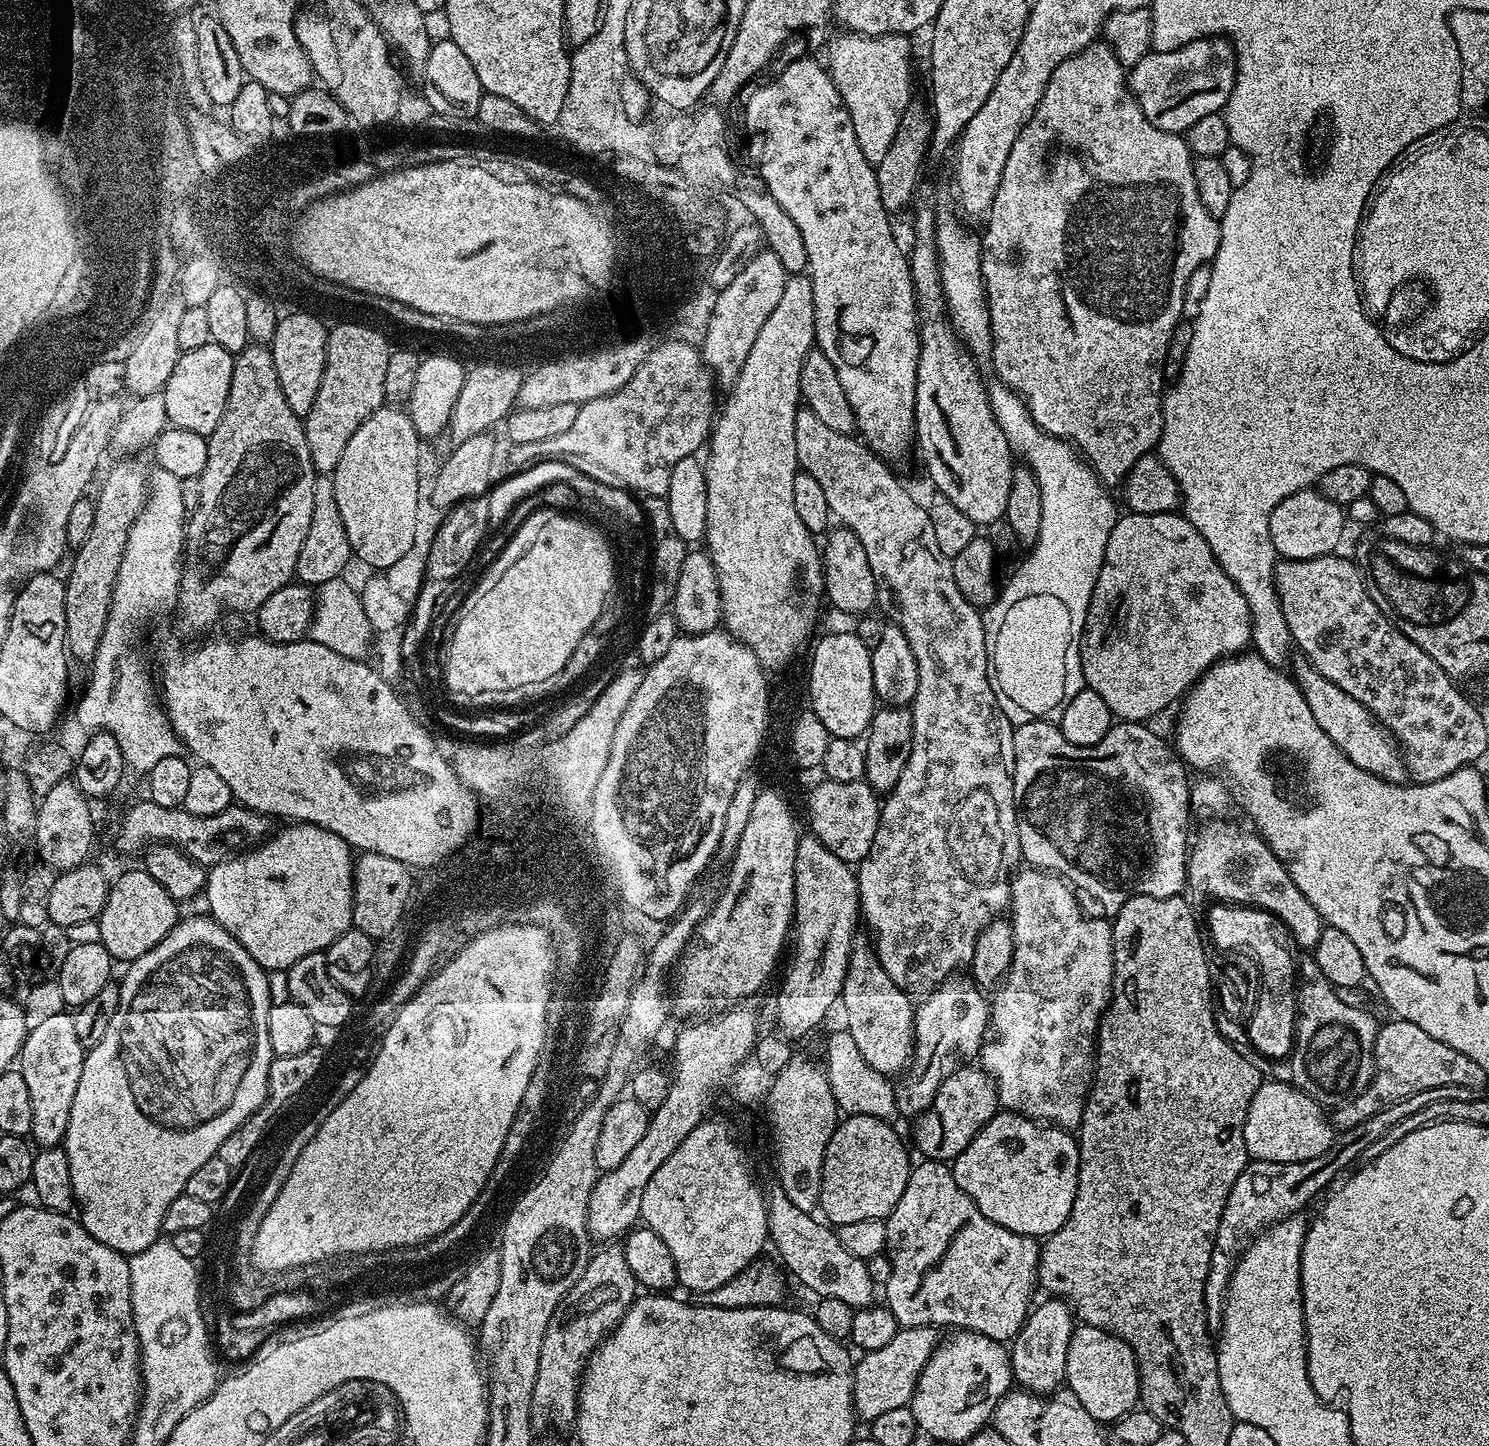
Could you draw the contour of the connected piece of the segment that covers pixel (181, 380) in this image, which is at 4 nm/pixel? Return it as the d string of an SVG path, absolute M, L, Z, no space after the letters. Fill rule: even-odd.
M210 343L198 346L198 350L181 352L174 366L174 374L164 384L167 423L173 428L194 430L194 434L211 436L212 431L222 422L226 410L226 398L230 394L233 353L222 350L222 346Z

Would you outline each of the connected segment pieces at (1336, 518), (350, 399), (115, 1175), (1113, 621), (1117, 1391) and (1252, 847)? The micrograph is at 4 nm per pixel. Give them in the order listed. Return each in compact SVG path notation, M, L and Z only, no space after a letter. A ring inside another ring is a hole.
M1312 486L1290 494L1290 498L1282 498L1268 519L1270 542L1274 542L1277 557L1286 560L1309 560L1333 555L1344 536L1344 524L1346 525L1345 509L1330 502L1330 498Z
M340 324L329 331L322 386L318 386L314 406L310 406L307 416L303 417L306 446L317 473L335 472L338 458L342 458L342 450L346 450L346 442L354 438L354 430L358 430L374 410L385 407L389 351L387 338L376 328L367 328L364 324Z
M204 916L181 919L170 930L170 934L166 934L166 938L154 946L154 950L142 954L142 958L127 965L128 973L124 980L119 981L118 1010L114 1010L114 1018L110 1018L110 1026L106 1034L102 1034L102 1042L87 1049L82 1078L78 1078L78 1090L74 1093L74 1106L70 1106L70 1126L66 1126L62 1147L70 1162L70 1182L74 1186L80 1225L91 1236L98 1238L98 1242L125 1254L146 1250L146 1246L161 1239L164 1232L162 1218L166 1218L170 1202L184 1195L184 1187L191 1175L205 1162L210 1162L210 1158L220 1155L222 1142L226 1142L234 1130L242 1127L264 1105L264 1099L268 1096L268 1075L274 1059L270 1034L266 1030L273 1005L268 992L268 972L258 962L254 962L254 958L250 958L240 941L234 939L218 921Z
M1128 512L1117 519L1114 530L1110 530L1110 538L1106 542L1102 570L1098 574L1098 582L1092 591L1086 622L1082 627L1080 637L1080 661L1082 662L1084 683L1102 697L1102 702L1106 702L1106 706L1110 706L1113 717L1117 721L1151 721L1151 716L1156 716L1163 708L1170 707L1176 699L1177 703L1211 664L1215 664L1223 657L1234 656L1245 651L1251 643L1252 615L1250 614L1250 606L1246 606L1246 598L1242 598L1242 590L1238 590L1238 586L1234 586L1234 582L1228 577L1226 570L1222 570L1222 566L1216 561L1216 556L1210 550L1206 538L1202 538L1202 534L1198 534L1196 527L1183 514L1176 512L1163 512L1162 514Z
M1077 1323L1070 1338L1066 1386L1086 1406L1090 1418L1105 1426L1111 1425L1140 1404L1140 1367L1134 1350L1113 1332Z
M1224 818L1205 819L1208 821L1194 836L1188 854L1187 891L1209 896L1208 900L1212 902L1248 905L1272 912L1285 925L1296 944L1300 943L1304 950L1315 949L1326 925L1318 910L1306 902L1306 894L1294 886L1288 867L1277 858L1271 846L1264 843L1263 836L1220 819Z

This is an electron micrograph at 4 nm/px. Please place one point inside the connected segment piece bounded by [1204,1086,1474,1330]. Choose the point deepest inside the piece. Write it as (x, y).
(1266, 1192)

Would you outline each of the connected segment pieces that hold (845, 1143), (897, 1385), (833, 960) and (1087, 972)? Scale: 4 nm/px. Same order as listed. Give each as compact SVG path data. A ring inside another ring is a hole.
M866 1114L845 1115L837 1123L832 1131L830 1142L826 1146L826 1154L822 1162L822 1182L818 1205L819 1211L824 1211L823 1219L829 1225L841 1226L866 1219L885 1221L894 1210L894 1206L898 1206L898 1198L902 1198L902 1190L906 1190L906 1182L913 1170L913 1165L908 1164L908 1152L904 1149L899 1134L892 1127L889 1121Z
M900 1328L882 1350L865 1352L855 1361L852 1373L852 1405L861 1421L870 1422L878 1414L907 1408L912 1403L918 1378L938 1343L935 1328Z
M811 834L801 835L798 842L798 850L796 851L796 865L794 866L794 874L796 875L796 911L794 913L794 936L796 932L796 941L791 941L790 952L792 948L792 961L788 964L788 969L784 972L784 981L780 984L780 993L776 996L776 1020L780 1023L779 1031L789 1038L797 1038L796 1036L804 1036L807 1032L812 1032L824 1019L828 1016L828 1011L832 1007L837 1007L840 991L844 985L846 978L846 966L850 962L850 950L852 949L852 941L858 935L856 929L856 920L861 919L860 911L860 881L857 873L842 858L838 858L834 854L830 854L830 850L826 850L826 846L822 846L822 842L818 837Z
M1021 867L1010 883L1014 958L1007 976L995 989L996 1000L994 996L990 1004L990 1028L994 1035L981 1044L978 1064L994 1082L1001 1109L1057 1128L1076 1130L1082 1122L1096 1071L1096 1031L1112 999L1112 925L1107 919L1084 916L1069 881L1045 869Z

